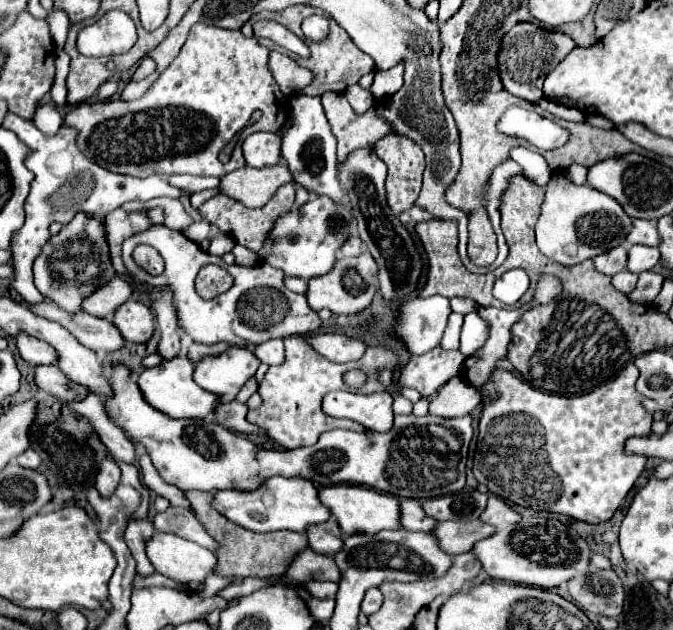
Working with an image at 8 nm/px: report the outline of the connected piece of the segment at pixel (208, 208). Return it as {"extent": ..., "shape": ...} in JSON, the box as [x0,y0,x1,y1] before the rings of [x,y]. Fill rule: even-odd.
{"extent":[199,184,295,252],"shape":[[[287,184],[287,186],[281,186],[281,188],[277,190],[277,194],[273,196],[273,200],[271,200],[267,206],[263,206],[263,208],[259,208],[259,210],[251,210],[251,208],[245,208],[241,202],[237,202],[237,200],[225,196],[225,194],[217,194],[217,196],[213,196],[211,200],[207,200],[207,202],[199,208],[199,212],[201,212],[201,216],[205,216],[211,224],[215,224],[221,232],[229,232],[229,236],[233,236],[237,244],[247,246],[247,248],[253,250],[253,252],[259,252],[261,246],[265,244],[265,240],[267,240],[267,236],[269,236],[273,224],[277,222],[277,216],[283,216],[285,212],[289,212],[289,210],[293,208],[293,198],[295,198],[295,188],[293,188],[291,184]]]}

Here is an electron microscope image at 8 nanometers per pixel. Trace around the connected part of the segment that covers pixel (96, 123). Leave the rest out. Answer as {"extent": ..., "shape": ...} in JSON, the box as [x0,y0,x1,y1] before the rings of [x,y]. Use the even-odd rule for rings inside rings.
{"extent":[65,24,289,178],"shape":[[[195,24],[189,32],[187,42],[183,44],[177,58],[169,64],[169,68],[151,84],[151,88],[137,100],[113,100],[113,102],[83,102],[75,106],[67,116],[65,124],[79,130],[77,146],[89,160],[95,164],[117,172],[129,174],[137,178],[147,176],[171,176],[171,174],[195,174],[195,176],[225,176],[231,170],[237,170],[246,165],[241,144],[243,138],[237,140],[231,160],[219,162],[219,152],[231,138],[243,128],[243,134],[249,132],[277,132],[289,118],[289,102],[280,91],[271,70],[269,70],[269,48],[261,46],[257,38],[245,38],[239,30],[225,30],[211,24]],[[261,110],[262,116],[253,124],[247,126],[251,114]]]}

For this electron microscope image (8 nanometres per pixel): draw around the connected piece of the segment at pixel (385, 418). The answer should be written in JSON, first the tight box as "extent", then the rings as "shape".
{"extent":[323,392,393,432],"shape":[[[329,392],[323,400],[323,412],[333,418],[349,418],[363,424],[367,430],[389,432],[393,426],[393,396],[381,394],[353,394],[353,392]]]}

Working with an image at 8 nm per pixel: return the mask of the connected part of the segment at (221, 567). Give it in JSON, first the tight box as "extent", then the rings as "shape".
{"extent":[187,490,309,578],"shape":[[[191,490],[187,492],[187,500],[191,502],[193,506],[193,512],[197,514],[199,522],[205,526],[205,530],[221,544],[219,552],[217,554],[217,574],[221,576],[241,576],[241,578],[247,578],[247,576],[257,576],[257,578],[269,578],[269,576],[283,576],[289,562],[293,560],[293,556],[297,556],[297,552],[303,552],[309,544],[307,544],[307,536],[305,534],[297,534],[297,532],[289,532],[289,530],[279,530],[279,532],[265,532],[265,534],[257,534],[257,532],[251,532],[251,530],[245,530],[237,524],[233,524],[231,520],[227,520],[225,516],[221,516],[213,506],[211,506],[211,500],[213,500],[213,494],[215,492],[197,492],[197,490]]]}

